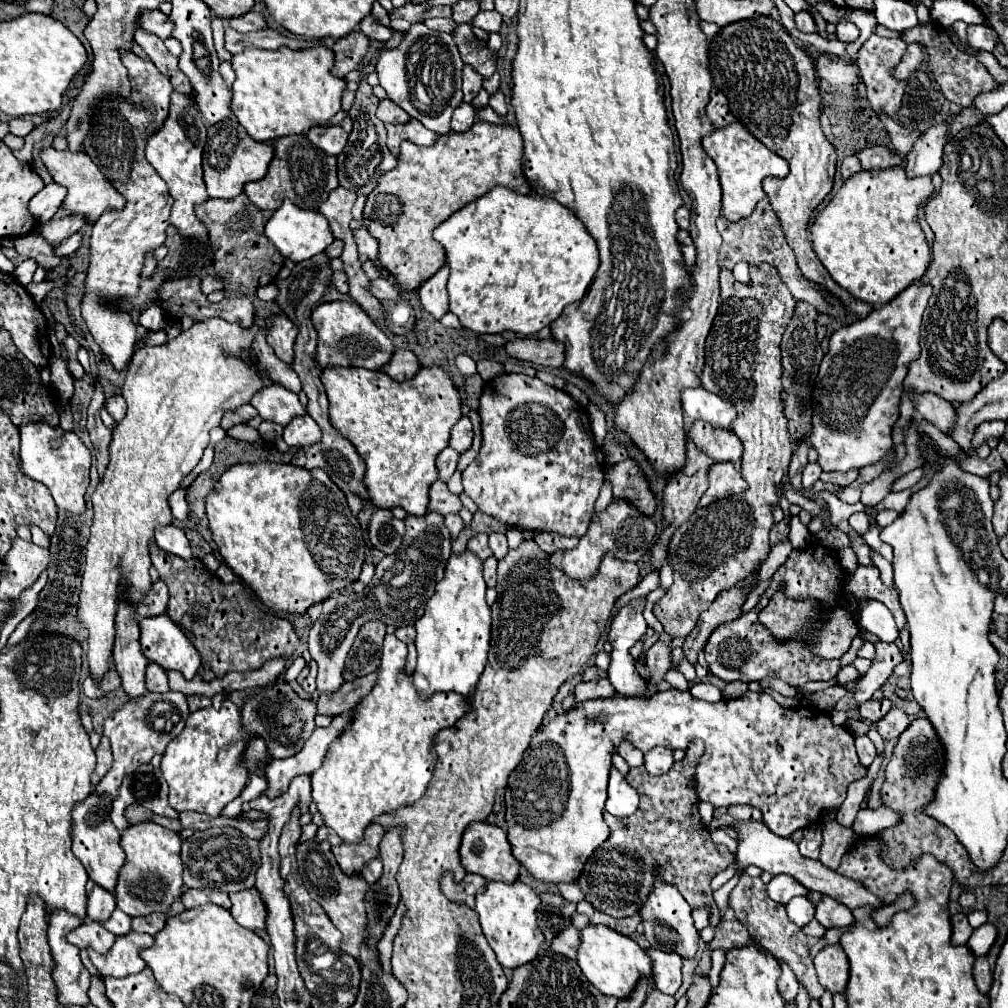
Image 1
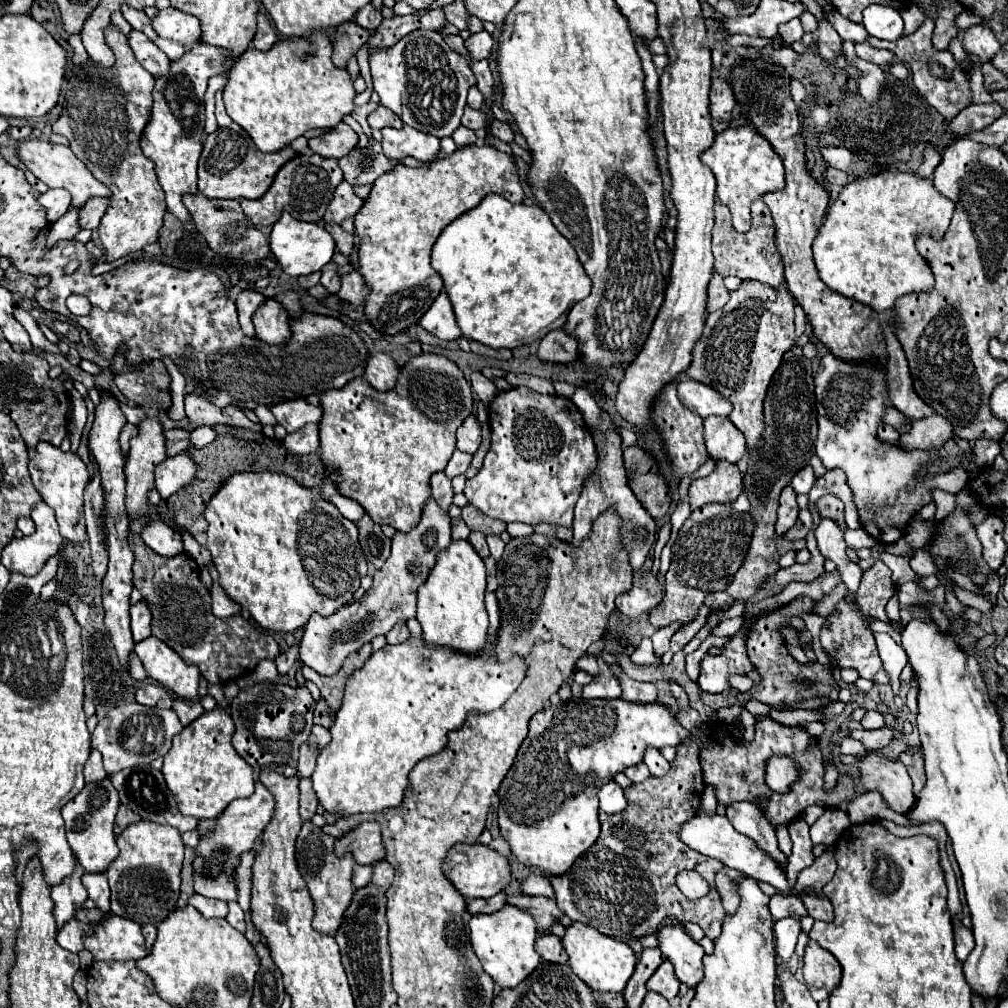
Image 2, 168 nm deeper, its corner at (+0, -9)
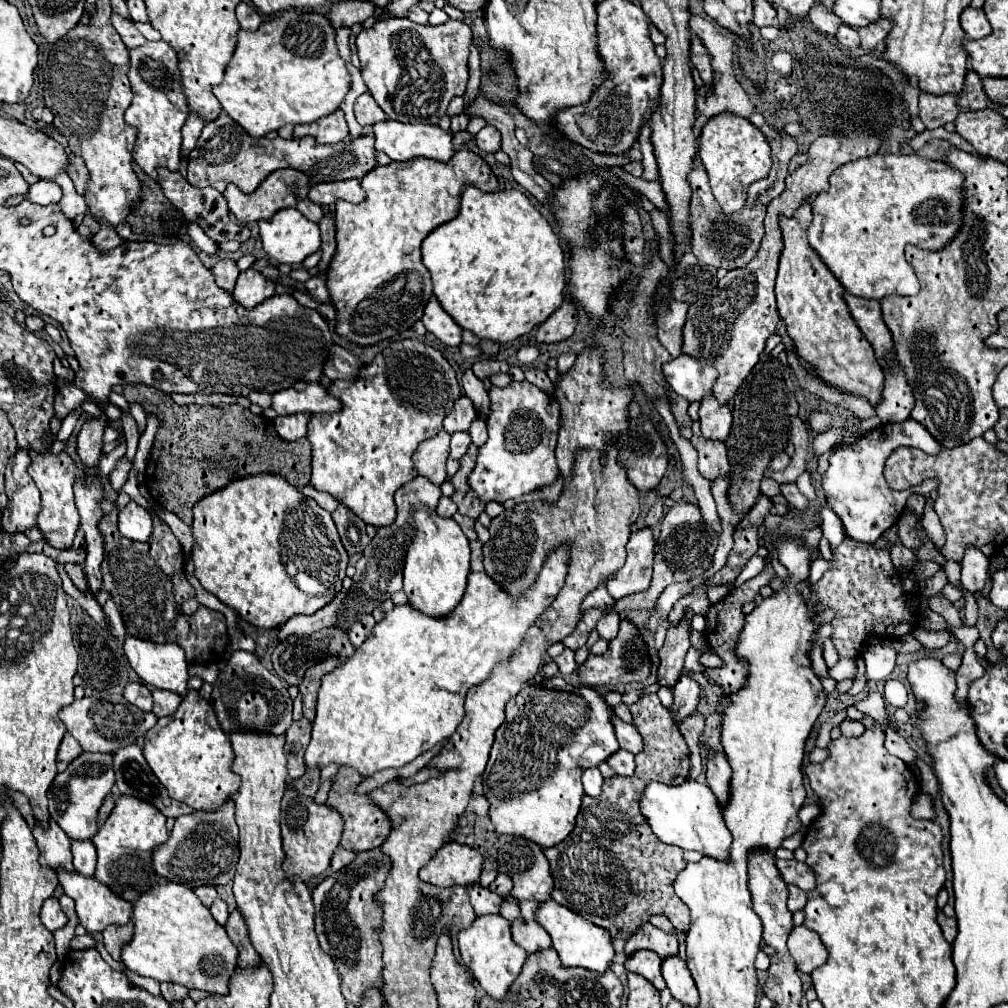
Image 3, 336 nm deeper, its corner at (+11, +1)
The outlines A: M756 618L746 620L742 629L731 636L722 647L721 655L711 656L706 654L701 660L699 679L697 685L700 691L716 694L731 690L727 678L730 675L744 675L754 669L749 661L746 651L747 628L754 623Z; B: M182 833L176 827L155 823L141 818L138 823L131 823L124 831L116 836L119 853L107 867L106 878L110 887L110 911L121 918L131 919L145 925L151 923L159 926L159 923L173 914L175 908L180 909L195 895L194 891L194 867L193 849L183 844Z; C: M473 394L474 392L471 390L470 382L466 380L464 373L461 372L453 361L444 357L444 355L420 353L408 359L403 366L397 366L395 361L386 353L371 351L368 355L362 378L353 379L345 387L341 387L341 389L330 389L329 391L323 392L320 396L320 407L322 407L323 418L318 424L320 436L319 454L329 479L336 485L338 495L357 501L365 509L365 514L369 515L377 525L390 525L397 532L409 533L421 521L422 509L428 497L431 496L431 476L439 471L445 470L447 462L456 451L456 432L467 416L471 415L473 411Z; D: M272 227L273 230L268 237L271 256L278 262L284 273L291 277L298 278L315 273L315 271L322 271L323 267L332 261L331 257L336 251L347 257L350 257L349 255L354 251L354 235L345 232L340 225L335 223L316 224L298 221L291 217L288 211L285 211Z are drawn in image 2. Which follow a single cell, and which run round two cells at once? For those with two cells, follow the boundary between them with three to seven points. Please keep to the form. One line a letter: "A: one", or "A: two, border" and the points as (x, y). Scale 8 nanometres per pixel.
A: one
B: two, border (185, 846), (180, 866), (179, 894), (176, 899), (176, 907)
C: two, border (400, 366), (396, 382), (388, 390), (379, 391), (362, 378)
D: two, border (321, 223), (334, 240), (337, 250)

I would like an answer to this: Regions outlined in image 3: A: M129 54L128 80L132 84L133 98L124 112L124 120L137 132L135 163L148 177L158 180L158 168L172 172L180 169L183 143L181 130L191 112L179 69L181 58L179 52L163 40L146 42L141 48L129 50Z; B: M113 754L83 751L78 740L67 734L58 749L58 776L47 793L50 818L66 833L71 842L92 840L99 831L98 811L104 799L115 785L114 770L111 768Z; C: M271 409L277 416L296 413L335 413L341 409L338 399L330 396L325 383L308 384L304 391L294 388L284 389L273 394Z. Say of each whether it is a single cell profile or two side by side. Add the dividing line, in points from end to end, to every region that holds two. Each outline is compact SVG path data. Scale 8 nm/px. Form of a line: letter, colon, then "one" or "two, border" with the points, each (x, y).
A: one
B: two, border (83, 751), (71, 762), (59, 772)
C: one

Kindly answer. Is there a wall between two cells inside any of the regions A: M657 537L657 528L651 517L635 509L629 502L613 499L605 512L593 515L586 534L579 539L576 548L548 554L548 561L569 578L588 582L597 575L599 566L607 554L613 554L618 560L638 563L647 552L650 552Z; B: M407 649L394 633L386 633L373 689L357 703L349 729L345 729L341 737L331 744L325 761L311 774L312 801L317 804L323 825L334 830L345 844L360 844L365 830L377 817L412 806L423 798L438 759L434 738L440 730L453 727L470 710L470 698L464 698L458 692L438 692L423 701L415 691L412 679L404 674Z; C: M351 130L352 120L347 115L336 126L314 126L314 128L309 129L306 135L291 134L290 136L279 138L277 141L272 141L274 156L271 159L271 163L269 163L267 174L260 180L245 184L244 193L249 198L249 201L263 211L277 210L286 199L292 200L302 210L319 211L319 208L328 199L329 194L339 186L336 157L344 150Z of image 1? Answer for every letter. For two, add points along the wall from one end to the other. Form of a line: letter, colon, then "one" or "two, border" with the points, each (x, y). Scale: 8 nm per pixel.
A: one
B: one
C: two, border (306, 134), (308, 139), (320, 149), (335, 157)

